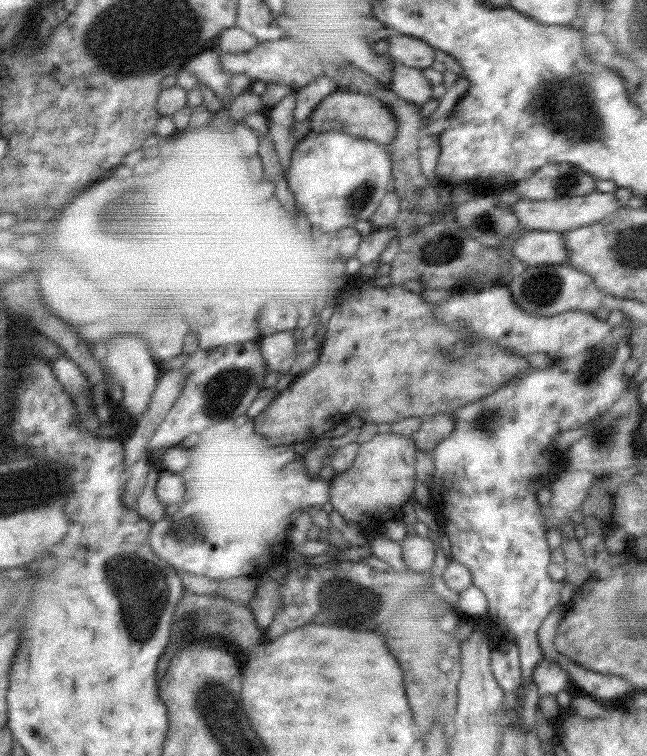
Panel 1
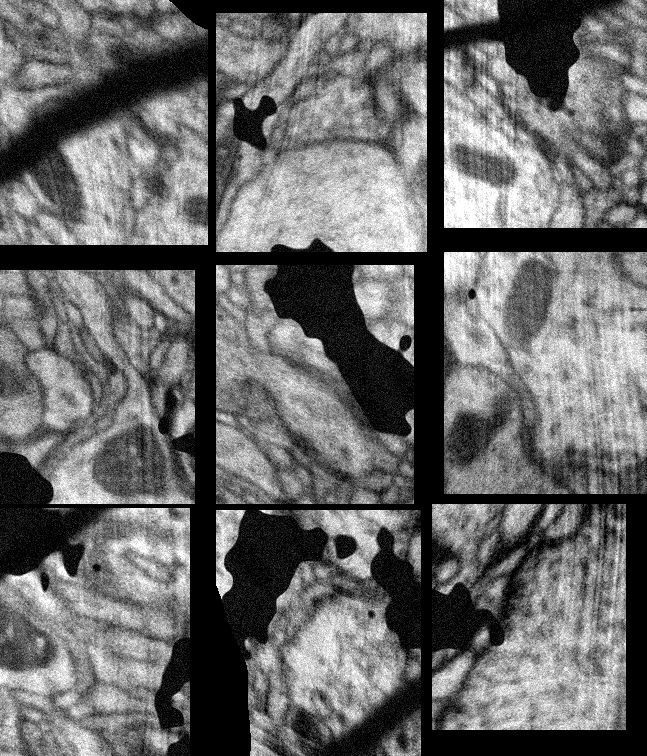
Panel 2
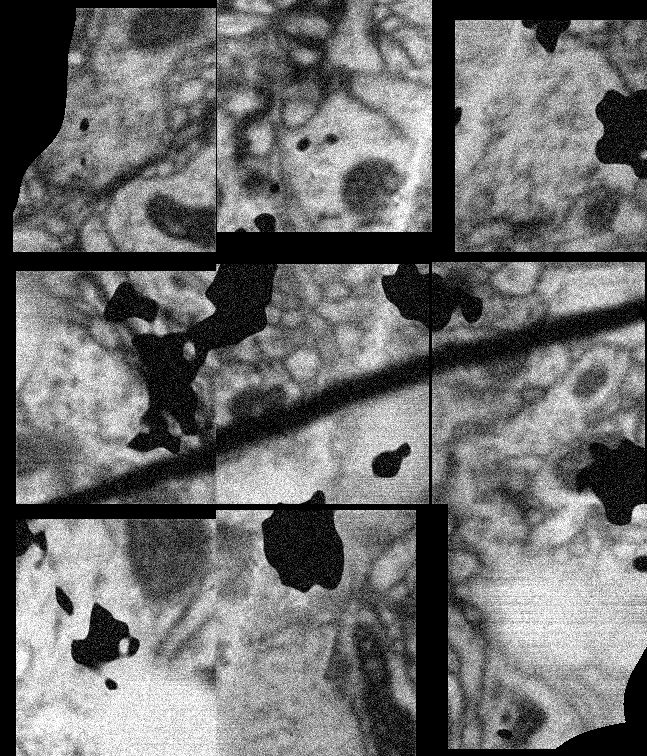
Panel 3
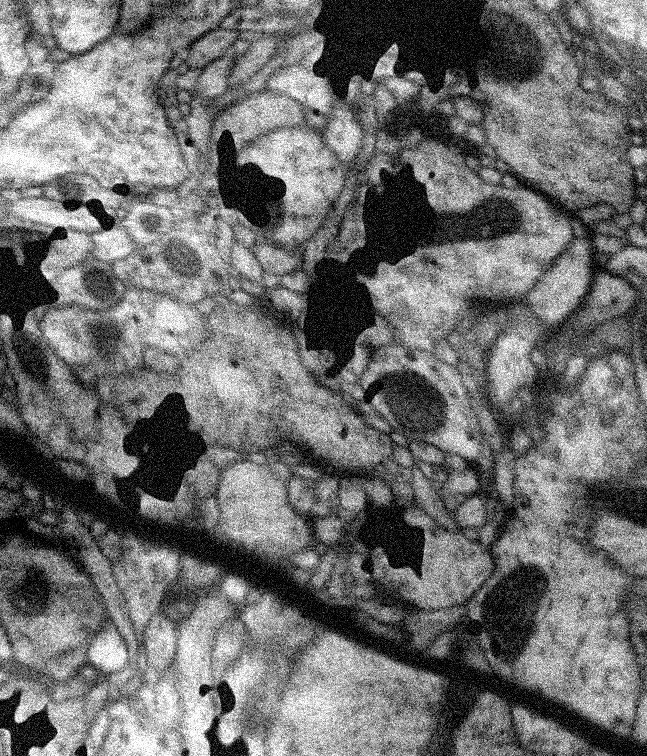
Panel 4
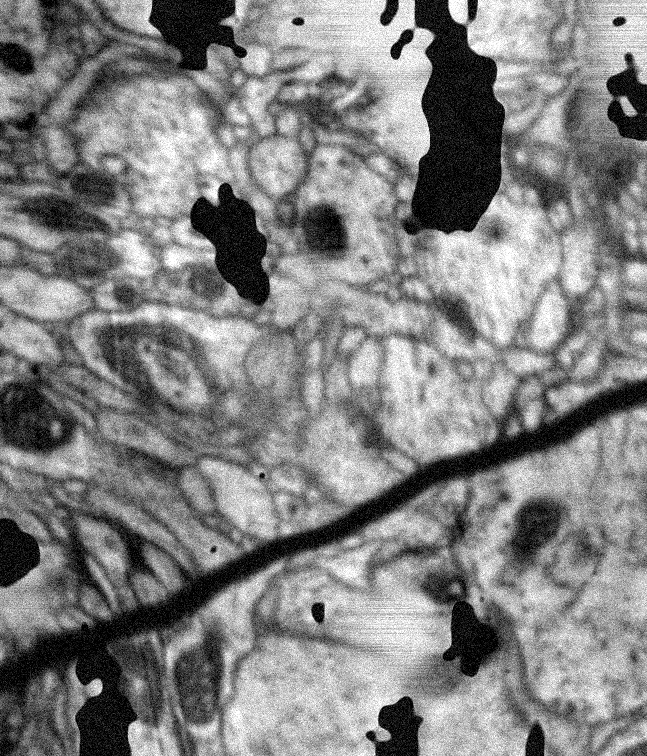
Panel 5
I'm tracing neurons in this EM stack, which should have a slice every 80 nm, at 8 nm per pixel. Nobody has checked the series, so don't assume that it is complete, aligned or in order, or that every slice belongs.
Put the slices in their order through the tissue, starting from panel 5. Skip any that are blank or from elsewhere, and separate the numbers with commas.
5, 2, 3, 4, 1

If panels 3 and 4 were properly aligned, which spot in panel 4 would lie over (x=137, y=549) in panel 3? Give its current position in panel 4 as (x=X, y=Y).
(x=533, y=613)

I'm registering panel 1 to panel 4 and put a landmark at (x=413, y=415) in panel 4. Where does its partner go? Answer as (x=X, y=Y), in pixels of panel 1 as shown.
(x=227, y=401)

